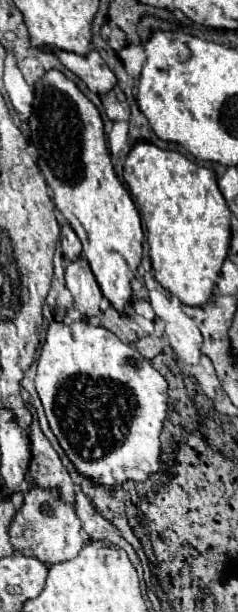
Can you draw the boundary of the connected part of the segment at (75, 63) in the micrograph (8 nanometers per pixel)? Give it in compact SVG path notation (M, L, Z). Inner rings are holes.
M56 50L56 56L70 72L74 72L88 86L90 92L96 92L102 96L116 86L116 78L112 70L106 66L106 62L96 50L92 50L88 56Z

